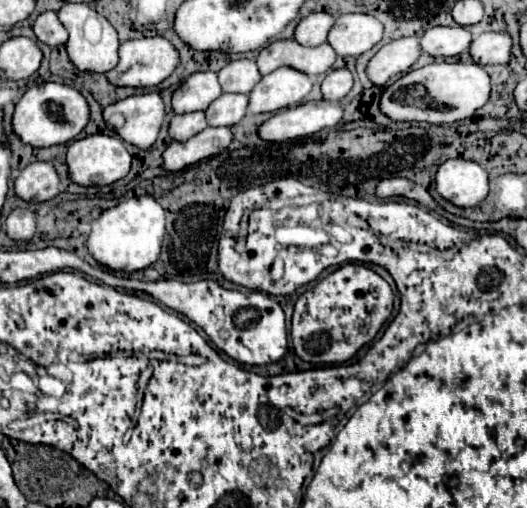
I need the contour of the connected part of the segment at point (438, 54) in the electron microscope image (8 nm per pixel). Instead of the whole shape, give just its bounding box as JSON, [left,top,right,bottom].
[420,26,470,58]

